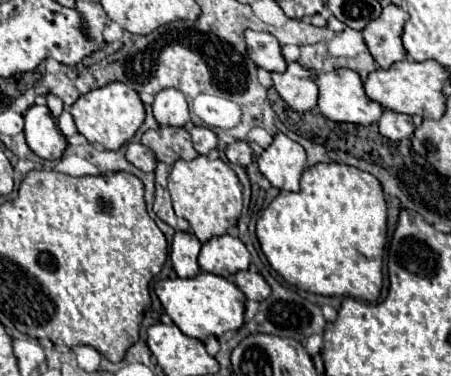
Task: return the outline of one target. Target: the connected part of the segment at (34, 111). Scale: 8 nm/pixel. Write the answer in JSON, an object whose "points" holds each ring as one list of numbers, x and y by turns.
{"points":[[32,105,24,113,24,135,28,147,42,159,60,159,66,149,66,137,46,105]]}

